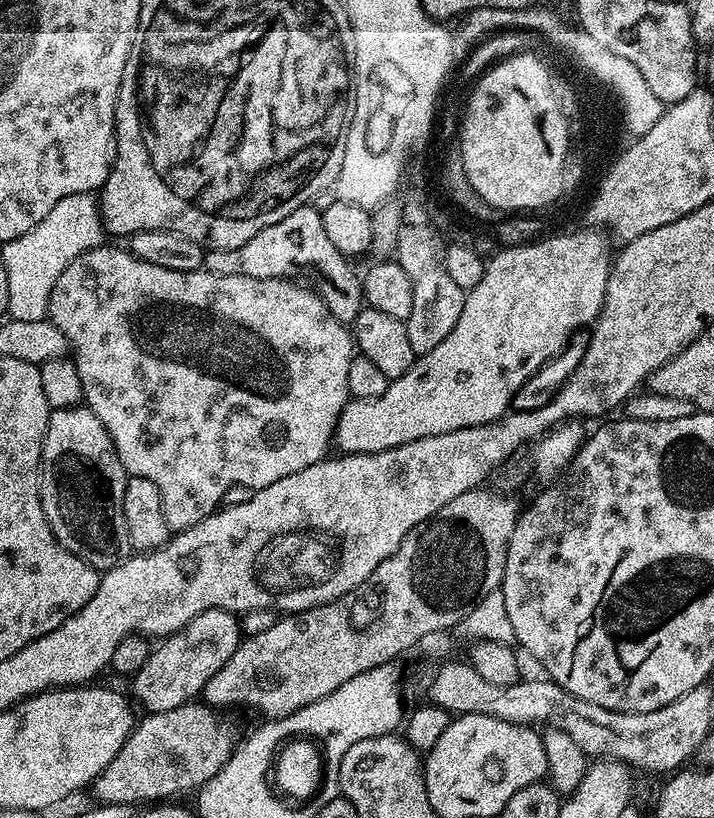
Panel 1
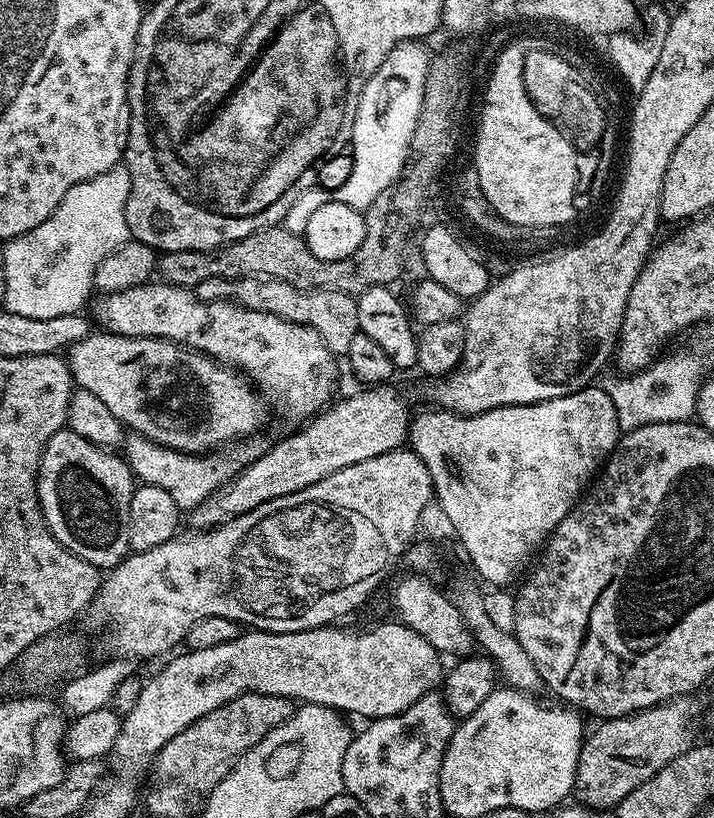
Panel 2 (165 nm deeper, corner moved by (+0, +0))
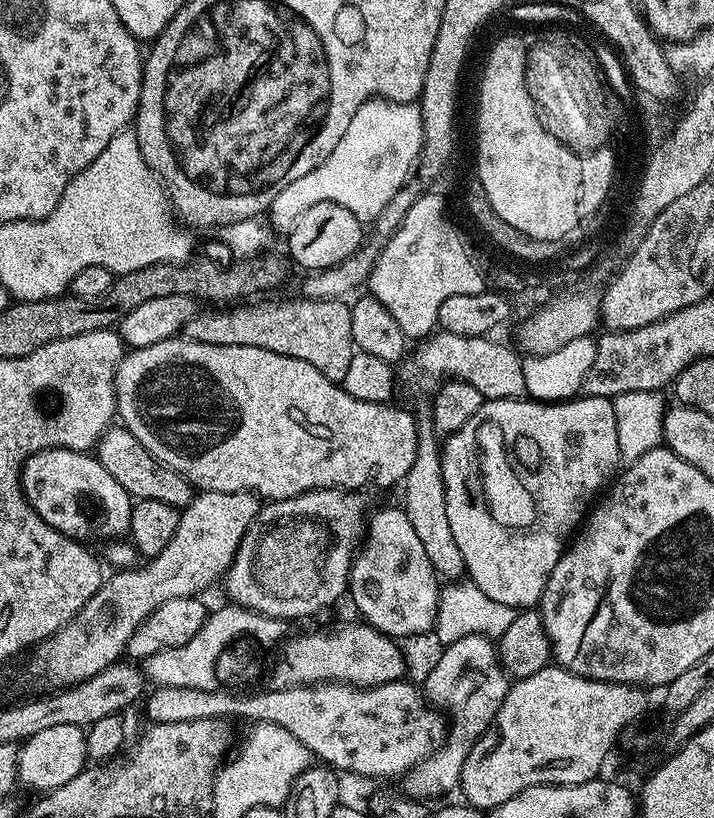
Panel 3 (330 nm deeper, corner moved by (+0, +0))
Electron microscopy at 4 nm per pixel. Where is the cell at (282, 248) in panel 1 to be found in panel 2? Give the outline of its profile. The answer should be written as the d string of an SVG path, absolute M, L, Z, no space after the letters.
M241 276L239 280L206 278L206 282L198 282L194 291L199 300L231 300L250 310L269 312L283 320L310 326L322 334L322 342L340 358L347 357L354 334L360 332L356 297L338 290L295 288L281 280Z

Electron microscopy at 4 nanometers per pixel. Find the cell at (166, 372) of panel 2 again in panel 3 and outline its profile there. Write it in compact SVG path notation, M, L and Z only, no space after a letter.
M173 338L166 342L154 342L154 346L142 346L141 348L125 351L124 357L120 359L119 366L116 367L116 410L119 423L123 427L128 428L130 434L134 434L134 438L138 438L138 442L142 442L142 446L146 446L146 450L150 450L150 454L154 454L154 458L158 458L166 466L178 470L178 474L182 474L187 478L193 489L200 492L255 492L257 496L268 502L294 498L295 496L301 496L304 492L313 492L319 488L364 490L367 484L377 484L380 488L394 484L399 485L406 473L409 472L410 466L413 465L414 454L417 450L417 434L415 432L413 413L409 409L404 410L394 405L391 403L375 404L374 402L362 402L359 395L353 394L347 387L341 386L337 381L326 378L326 374L322 374L322 370L314 370L314 366L310 366L310 362L306 362L302 358L290 358L282 354L274 354L274 350L262 350L262 346L214 346L206 342L194 342L187 338Z

